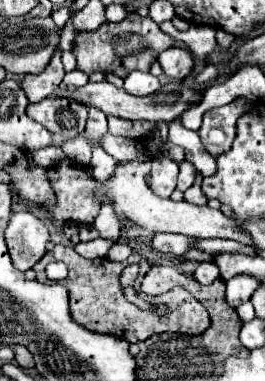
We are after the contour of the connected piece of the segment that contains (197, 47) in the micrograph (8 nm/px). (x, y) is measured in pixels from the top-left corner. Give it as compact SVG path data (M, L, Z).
M163 22L159 26L161 30L171 30L169 34L175 38L175 40L181 40L183 44L189 46L191 54L195 56L197 62L205 62L205 58L215 50L215 30L211 26L191 26L187 32L177 32L175 26L171 22Z

